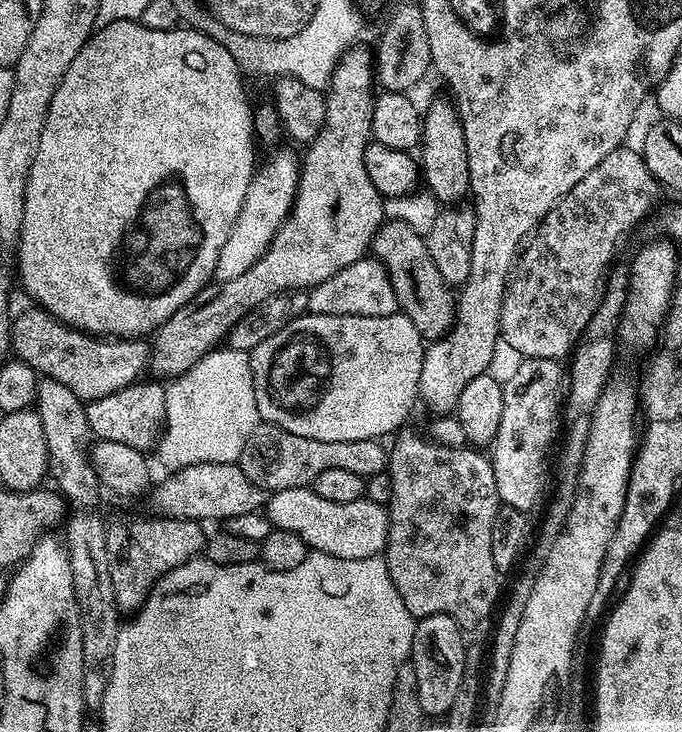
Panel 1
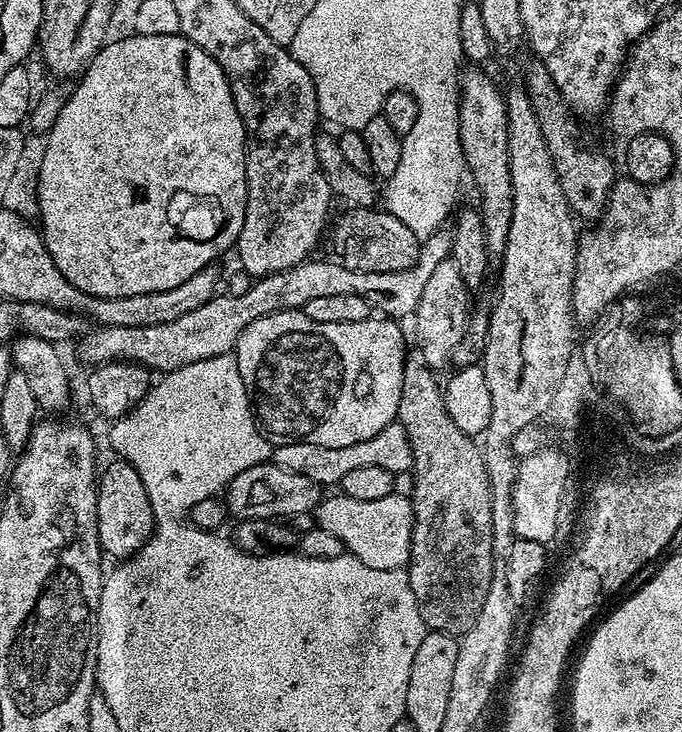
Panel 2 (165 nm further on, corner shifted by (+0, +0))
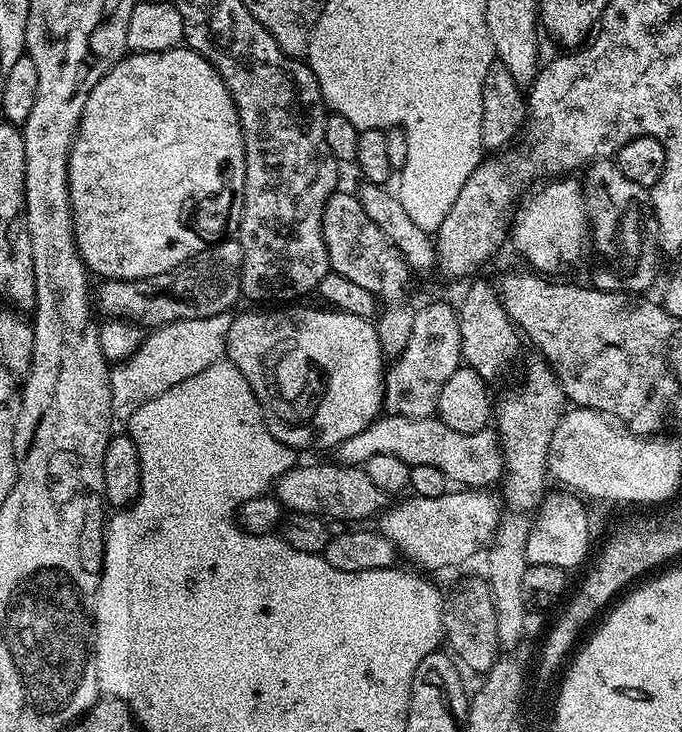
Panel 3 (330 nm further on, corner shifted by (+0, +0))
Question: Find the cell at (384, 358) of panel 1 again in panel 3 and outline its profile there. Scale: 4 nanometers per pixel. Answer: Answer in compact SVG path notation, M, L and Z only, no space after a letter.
M276 306L273 307L276 308L273 312L237 311L232 317L226 356L231 363L238 366L238 370L242 370L246 382L250 382L252 393L256 395L256 400L259 402L262 411L264 411L266 426L270 430L270 434L274 434L274 438L278 438L280 445L285 444L294 450L300 450L300 448L332 448L332 450L336 450L339 449L342 442L346 442L346 438L354 438L354 434L366 430L366 426L370 426L373 420L381 415L384 406L386 357L384 351L380 349L376 325L371 319L355 316L354 314L346 314L339 310L319 312L316 308L296 307L300 306Z

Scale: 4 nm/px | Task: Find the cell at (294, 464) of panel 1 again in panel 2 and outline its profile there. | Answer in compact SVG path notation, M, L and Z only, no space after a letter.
M393 422L374 434L374 438L366 438L366 442L358 442L354 446L318 446L301 440L277 443L272 450L271 463L293 474L302 474L302 478L310 478L310 482L315 484L336 486L342 478L346 478L346 474L361 466L382 466L382 470L392 473L409 471L412 466L412 447L410 438L406 438L406 430L399 422Z

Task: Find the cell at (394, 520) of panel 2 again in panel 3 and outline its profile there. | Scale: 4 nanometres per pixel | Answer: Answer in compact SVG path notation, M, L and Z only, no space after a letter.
M450 490L442 498L422 498L412 494L407 498L400 498L396 505L385 507L378 517L378 530L396 548L401 557L413 560L415 567L429 568L436 572L439 568L456 568L464 564L476 551L491 544L496 529L500 527L502 519L501 501L491 496L488 490Z

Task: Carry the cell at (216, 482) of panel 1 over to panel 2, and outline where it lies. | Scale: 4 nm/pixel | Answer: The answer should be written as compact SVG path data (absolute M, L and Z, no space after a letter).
M269 462L250 466L250 470L242 470L242 474L234 477L228 485L227 496L226 508L233 517L236 516L237 521L271 520L312 512L322 499L322 488L321 485L310 482L310 478L302 478L302 474L293 474L290 470L282 470L282 466Z

